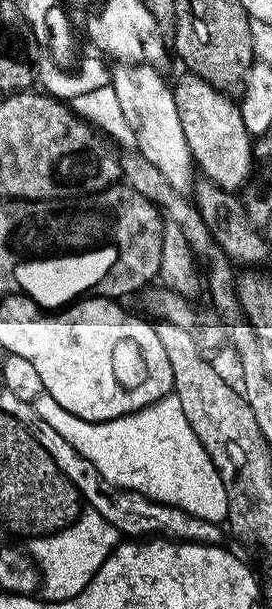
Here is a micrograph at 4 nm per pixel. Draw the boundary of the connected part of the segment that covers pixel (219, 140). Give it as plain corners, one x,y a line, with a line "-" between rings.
184,74
174,84
174,102
182,121
182,134
186,134
186,146
190,146
192,162
199,175
226,192
239,193
254,172
254,140
246,130
246,122
242,122
239,103
229,93
219,92
202,78
191,74

